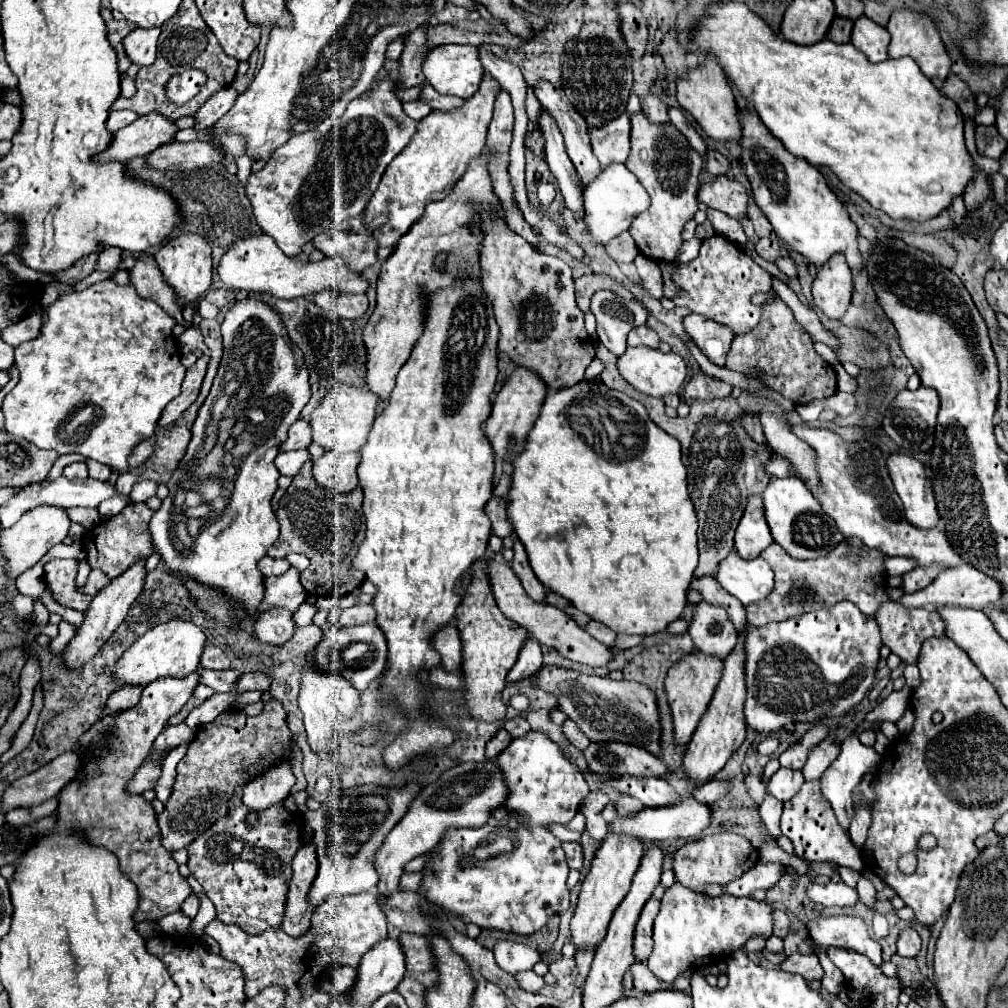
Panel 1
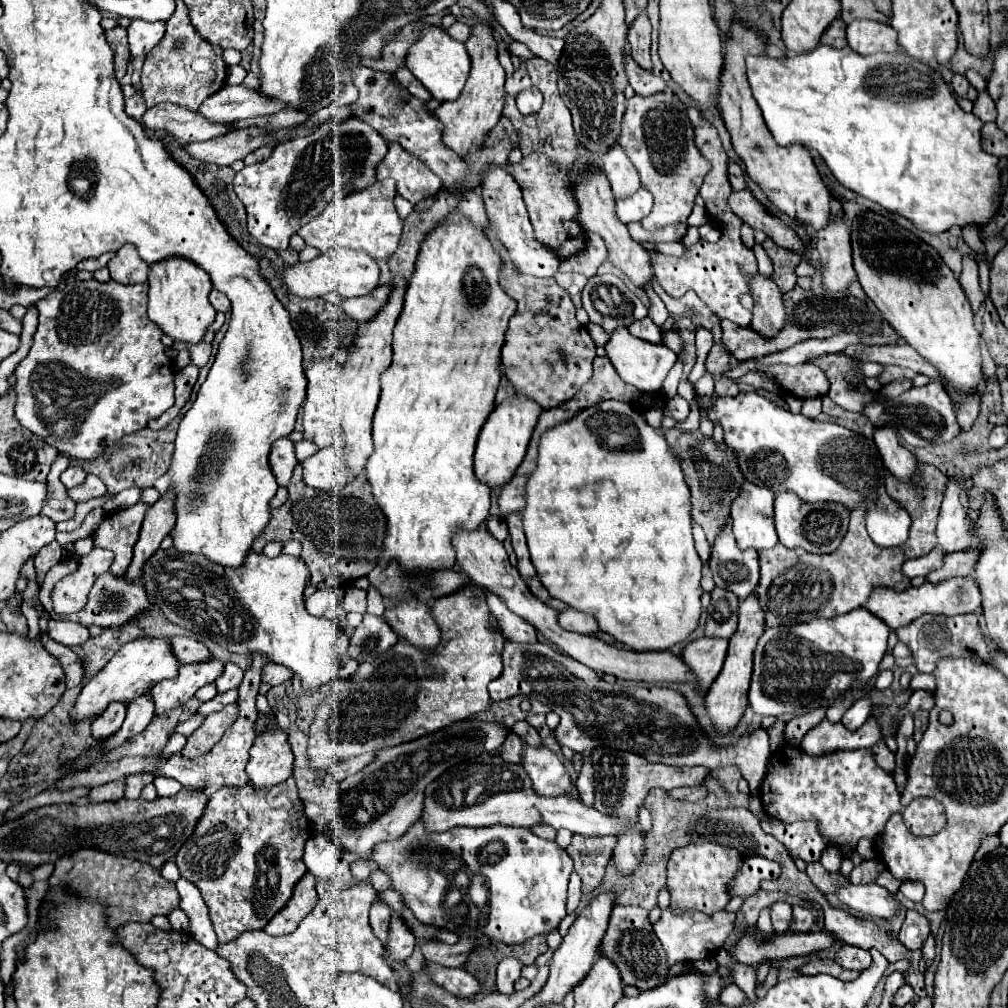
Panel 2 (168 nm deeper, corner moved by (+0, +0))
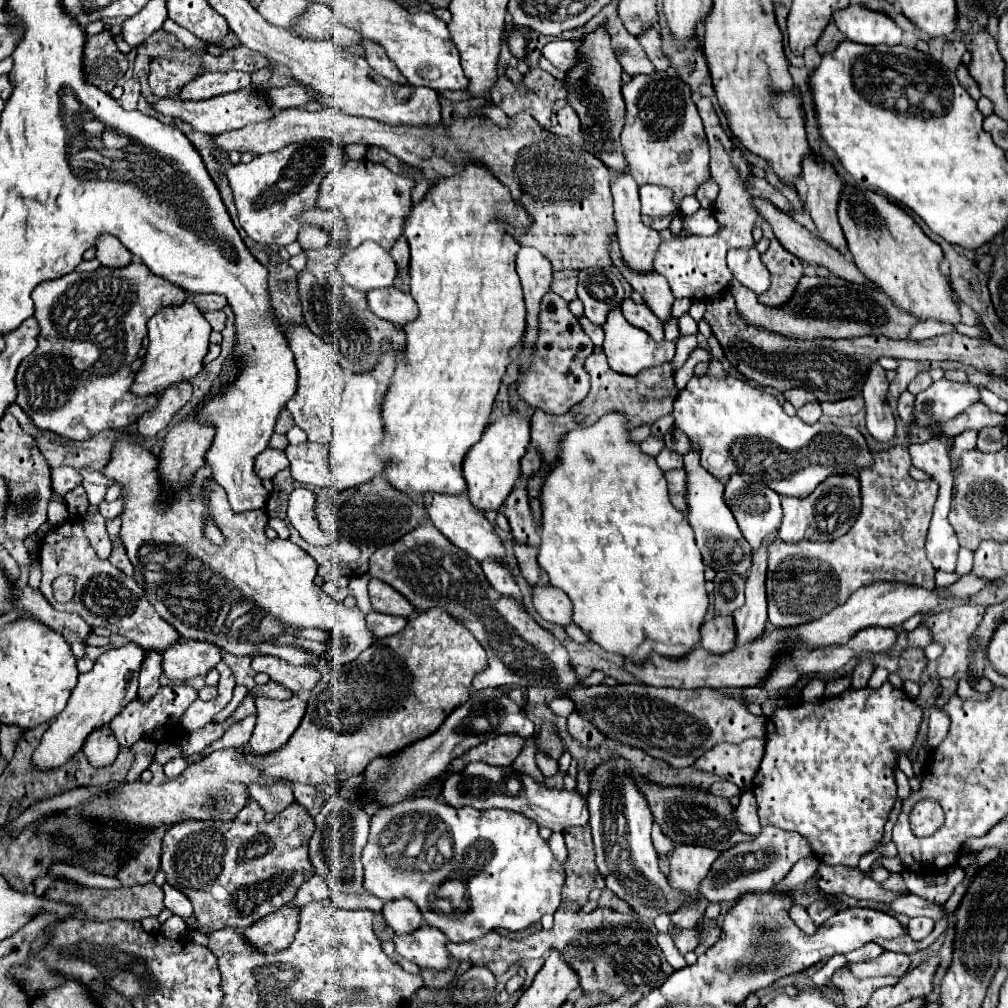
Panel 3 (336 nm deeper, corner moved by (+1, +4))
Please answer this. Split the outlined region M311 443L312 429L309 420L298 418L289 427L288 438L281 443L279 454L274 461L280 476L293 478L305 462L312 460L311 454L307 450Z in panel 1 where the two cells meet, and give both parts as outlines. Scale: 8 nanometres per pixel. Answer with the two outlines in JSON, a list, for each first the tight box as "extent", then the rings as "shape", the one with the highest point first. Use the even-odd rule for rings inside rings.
[{"extent":[280,418,312,452],"shape":[[[298,418],[295,423],[289,427],[288,438],[281,443],[280,452],[298,451],[307,449],[312,443],[312,429],[309,420]]]},{"extent":[274,449,312,478],"shape":[[[307,449],[285,452],[279,451],[274,464],[280,476],[293,478],[308,460],[312,460],[312,457]]]}]

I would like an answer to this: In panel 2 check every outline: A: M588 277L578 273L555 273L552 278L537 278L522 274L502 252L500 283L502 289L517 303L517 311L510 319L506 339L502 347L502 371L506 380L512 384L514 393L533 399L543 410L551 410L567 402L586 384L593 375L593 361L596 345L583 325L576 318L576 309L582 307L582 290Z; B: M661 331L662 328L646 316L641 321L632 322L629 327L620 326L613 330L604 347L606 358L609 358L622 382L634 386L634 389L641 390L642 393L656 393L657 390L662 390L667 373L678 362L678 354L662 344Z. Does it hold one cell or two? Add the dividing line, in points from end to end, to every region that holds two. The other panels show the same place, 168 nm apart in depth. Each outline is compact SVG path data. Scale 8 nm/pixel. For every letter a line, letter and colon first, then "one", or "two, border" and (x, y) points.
A: two, border (555, 277), (556, 282), (568, 294), (576, 308)
B: two, border (628, 327), (628, 330), (640, 339), (652, 343), (661, 343)

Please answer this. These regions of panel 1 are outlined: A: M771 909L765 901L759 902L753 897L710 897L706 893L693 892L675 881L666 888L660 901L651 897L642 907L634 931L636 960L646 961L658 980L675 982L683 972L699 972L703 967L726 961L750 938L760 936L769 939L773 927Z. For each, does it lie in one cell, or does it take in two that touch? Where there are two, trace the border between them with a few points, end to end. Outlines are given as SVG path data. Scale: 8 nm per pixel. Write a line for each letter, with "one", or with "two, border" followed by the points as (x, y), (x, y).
A: two, border (660, 901), (657, 915), (652, 924), (651, 936), (653, 945), (646, 960)

